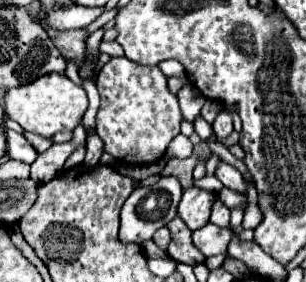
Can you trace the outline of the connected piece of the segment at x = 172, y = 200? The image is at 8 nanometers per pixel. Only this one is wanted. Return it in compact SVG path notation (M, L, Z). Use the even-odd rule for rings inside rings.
M162 175L160 181L156 181L152 187L136 187L132 195L126 199L120 215L120 241L122 243L138 243L152 239L152 235L164 227L168 221L176 217L176 207L182 197L180 181L172 175Z

